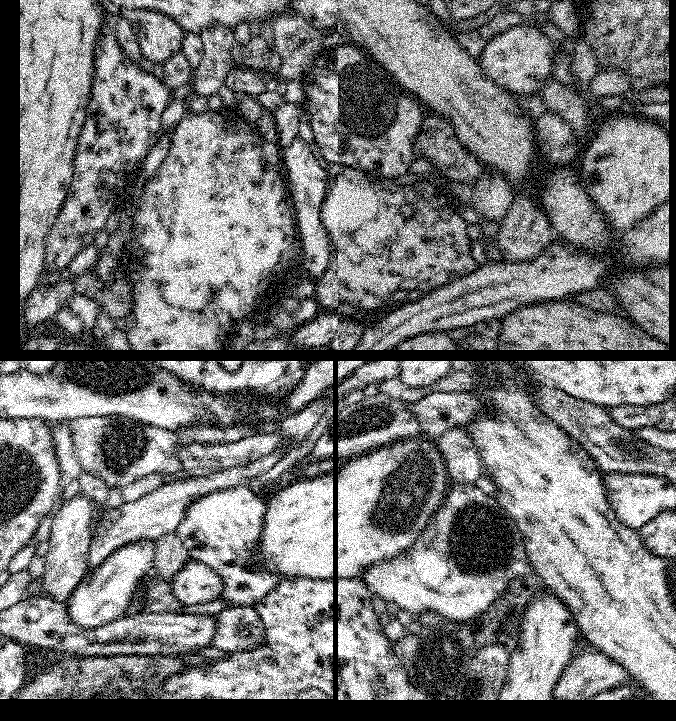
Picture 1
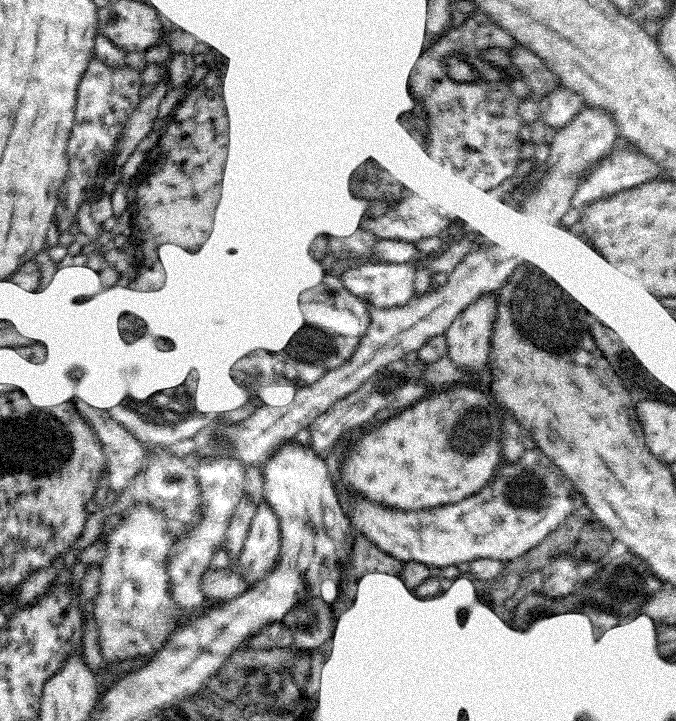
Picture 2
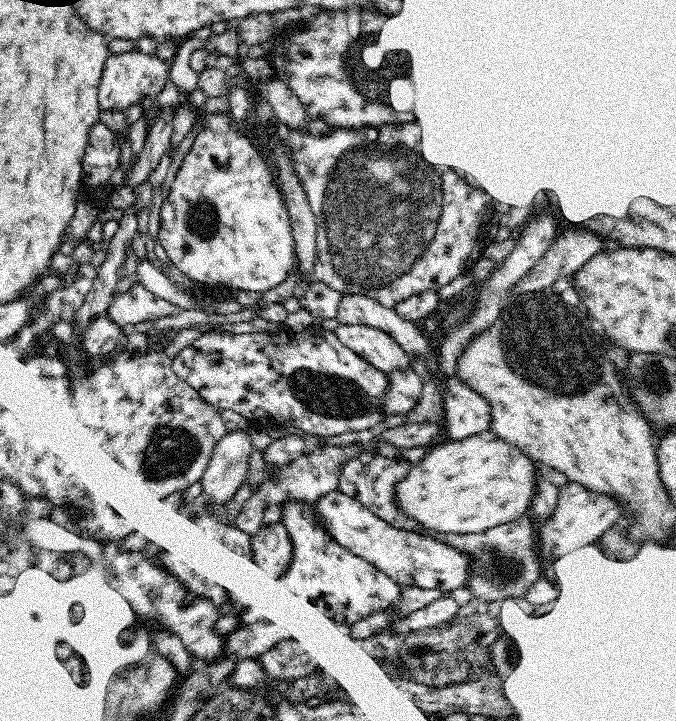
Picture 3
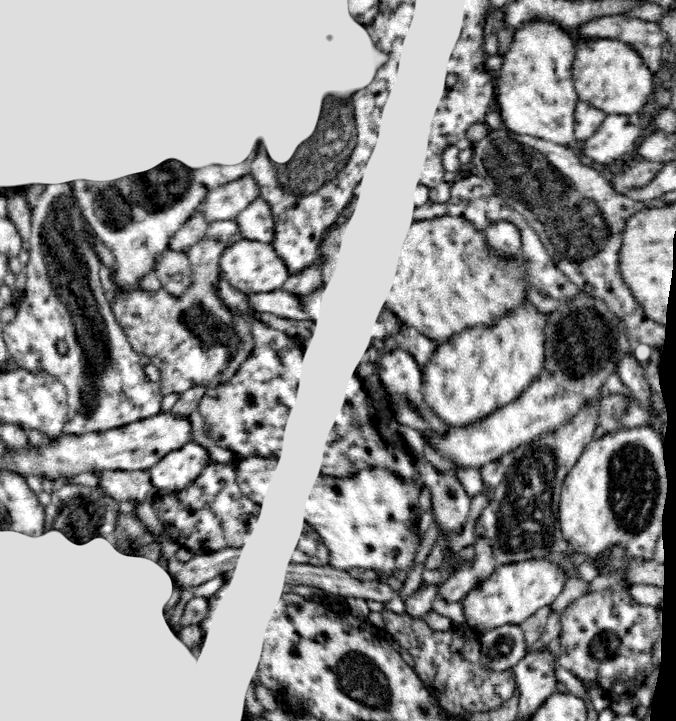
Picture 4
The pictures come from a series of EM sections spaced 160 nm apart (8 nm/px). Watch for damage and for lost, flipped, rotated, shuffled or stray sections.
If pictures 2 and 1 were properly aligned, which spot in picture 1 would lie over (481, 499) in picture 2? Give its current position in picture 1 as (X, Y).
(434, 544)

